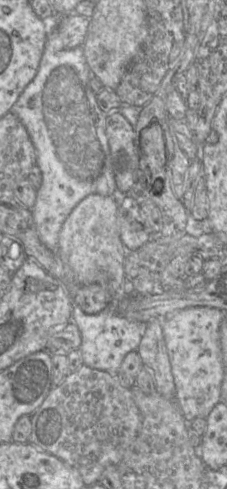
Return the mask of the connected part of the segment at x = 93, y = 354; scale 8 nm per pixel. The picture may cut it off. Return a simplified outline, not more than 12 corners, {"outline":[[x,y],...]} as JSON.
{"outline":[[73,304],[83,364],[118,374],[147,325]]}

